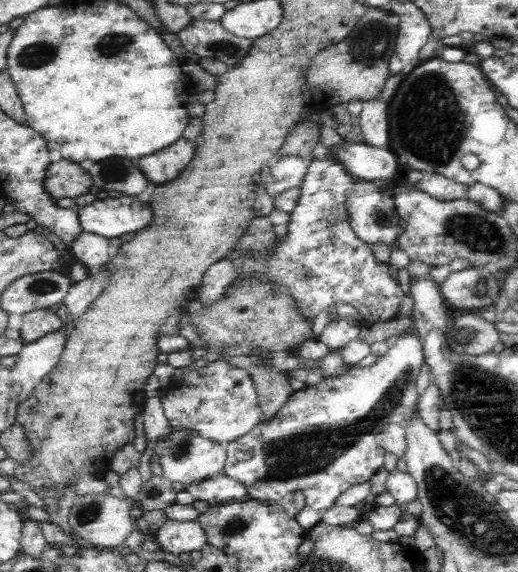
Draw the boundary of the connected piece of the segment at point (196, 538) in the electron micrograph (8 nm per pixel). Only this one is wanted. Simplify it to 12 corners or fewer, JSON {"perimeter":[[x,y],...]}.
{"perimeter":[[166,519],[154,534],[176,555],[207,544],[202,524]]}

